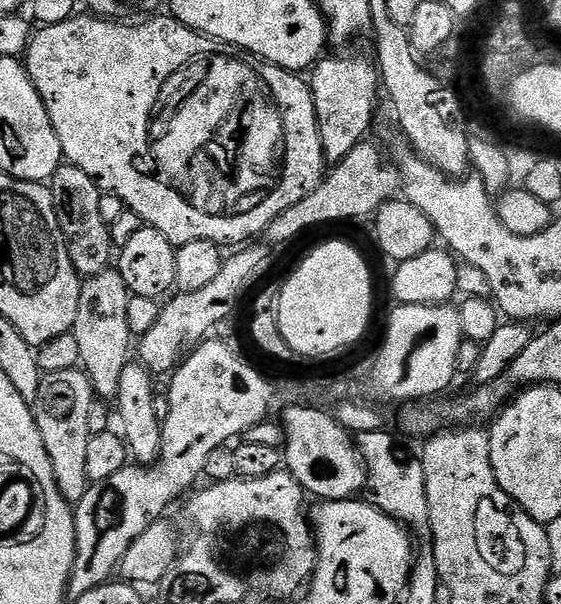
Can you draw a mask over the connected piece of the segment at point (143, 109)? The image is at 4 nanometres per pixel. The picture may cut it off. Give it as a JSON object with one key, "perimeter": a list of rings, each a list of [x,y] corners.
{"perimeter":[[[73,16],[73,17],[72,17],[72,18],[70,18],[70,19],[69,19],[69,20],[65,20],[65,21],[64,21],[64,22],[62,22],[62,23],[61,23],[61,24],[53,24],[53,25],[52,25],[52,26],[45,26],[45,27],[42,27],[42,28],[39,28],[39,29],[36,29],[36,30],[35,30],[35,31],[34,31],[34,33],[32,33],[32,36],[31,36],[31,43],[29,43],[29,45],[27,45],[27,52],[26,52],[26,55],[25,55],[25,65],[26,65],[26,67],[27,67],[27,74],[28,74],[28,76],[29,76],[29,77],[31,77],[31,79],[32,79],[32,80],[33,80],[33,88],[37,88],[37,92],[38,92],[38,93],[39,93],[39,95],[40,95],[40,96],[41,96],[41,100],[42,100],[42,101],[43,101],[43,103],[44,103],[44,104],[45,104],[45,108],[46,108],[46,109],[47,109],[47,111],[48,111],[48,112],[49,112],[49,120],[53,120],[53,128],[54,128],[54,129],[55,129],[55,131],[56,131],[56,132],[57,132],[57,140],[61,140],[61,148],[62,148],[62,149],[63,149],[63,156],[64,156],[64,159],[66,159],[66,161],[67,161],[67,162],[68,162],[68,163],[70,163],[70,165],[72,165],[72,166],[76,166],[76,167],[77,167],[77,168],[81,168],[81,172],[86,172],[86,174],[88,174],[88,176],[90,176],[90,178],[93,178],[93,179],[95,179],[95,183],[97,183],[97,185],[99,185],[99,188],[100,188],[100,191],[103,191],[103,192],[106,192],[106,193],[108,193],[108,194],[116,194],[116,196],[117,196],[117,197],[118,197],[118,198],[119,198],[119,199],[121,199],[121,200],[122,200],[122,202],[123,202],[123,204],[124,204],[124,207],[126,207],[126,209],[129,209],[129,210],[132,210],[132,212],[133,212],[133,213],[134,213],[134,214],[136,214],[136,216],[137,216],[137,217],[139,217],[139,219],[140,219],[140,220],[142,220],[142,222],[143,222],[143,223],[145,223],[145,224],[146,224],[146,225],[148,225],[148,226],[151,226],[151,227],[152,227],[152,228],[154,228],[154,230],[156,230],[156,231],[157,231],[157,232],[161,232],[161,236],[165,236],[165,237],[166,237],[166,238],[167,238],[167,239],[169,239],[169,240],[170,240],[170,242],[172,242],[172,244],[174,244],[174,246],[176,246],[176,247],[177,247],[177,248],[178,248],[178,247],[181,247],[181,246],[184,246],[184,245],[185,245],[185,244],[189,244],[189,243],[190,243],[190,242],[192,242],[192,241],[193,241],[193,240],[205,240],[205,241],[206,241],[206,242],[214,242],[214,243],[216,243],[216,244],[224,244],[224,243],[223,243],[223,242],[239,242],[239,243],[238,243],[238,244],[247,244],[247,243],[250,243],[250,242],[251,242],[251,241],[252,241],[252,240],[255,240],[255,239],[258,239],[258,238],[255,238],[255,237],[257,237],[257,236],[258,236],[258,234],[259,234],[259,237],[260,237],[260,235],[262,235],[262,234],[263,234],[263,233],[264,233],[264,231],[266,231],[266,229],[267,229],[267,227],[268,227],[268,226],[270,226],[270,225],[271,225],[271,222],[272,222],[272,221],[273,221],[273,220],[274,220],[274,218],[276,218],[276,217],[277,217],[277,216],[278,216],[278,215],[279,215],[279,214],[280,214],[280,213],[281,213],[281,212],[285,212],[285,208],[293,208],[293,204],[297,204],[297,203],[298,203],[298,202],[300,202],[300,201],[301,201],[301,200],[305,200],[305,196],[309,196],[309,192],[313,192],[313,191],[314,191],[314,190],[315,190],[315,189],[316,189],[316,188],[317,188],[317,187],[318,187],[318,186],[320,186],[320,185],[321,185],[321,184],[322,184],[322,182],[323,182],[323,180],[324,180],[324,177],[325,177],[325,169],[324,169],[324,170],[323,170],[323,166],[324,166],[324,167],[325,167],[325,159],[324,159],[324,157],[323,157],[323,149],[322,149],[322,148],[321,148],[321,132],[320,132],[320,131],[319,131],[319,129],[318,129],[318,128],[317,128],[317,112],[316,112],[316,111],[315,111],[315,105],[314,105],[314,104],[313,104],[313,96],[312,96],[312,95],[311,95],[311,87],[310,87],[310,85],[308,85],[308,83],[307,83],[307,82],[306,82],[306,81],[304,81],[304,79],[303,79],[303,82],[302,82],[302,80],[301,80],[301,79],[299,79],[299,78],[302,78],[302,77],[300,77],[300,75],[299,75],[299,74],[298,74],[298,73],[295,73],[295,72],[292,72],[292,71],[289,71],[289,70],[283,70],[283,69],[281,69],[281,68],[280,68],[280,66],[274,66],[274,65],[273,65],[273,64],[272,64],[272,63],[271,63],[271,62],[264,62],[264,61],[263,61],[263,59],[262,59],[262,58],[257,58],[257,57],[255,57],[255,55],[253,55],[253,54],[249,54],[249,53],[247,53],[247,51],[246,51],[246,50],[240,50],[240,49],[239,49],[239,47],[237,47],[237,46],[231,46],[231,45],[229,45],[229,44],[228,44],[228,43],[227,43],[227,42],[219,42],[219,41],[218,41],[218,40],[216,40],[216,38],[206,38],[206,37],[205,37],[205,36],[204,36],[204,35],[203,35],[203,34],[198,34],[198,33],[197,33],[197,32],[196,32],[196,30],[190,30],[190,29],[189,29],[189,27],[187,27],[187,26],[186,26],[186,25],[185,25],[185,24],[181,24],[181,23],[180,23],[180,22],[178,22],[178,21],[177,21],[177,19],[176,19],[176,18],[174,18],[174,17],[173,17],[173,16],[166,16],[166,17],[167,17],[167,18],[159,18],[159,17],[160,17],[160,16],[151,16],[151,17],[148,17],[148,18],[147,18],[147,19],[146,19],[146,20],[143,20],[143,21],[140,21],[140,22],[143,22],[143,23],[141,23],[141,24],[140,24],[140,26],[131,26],[131,25],[135,25],[135,24],[128,24],[128,23],[127,23],[127,22],[126,22],[126,21],[123,21],[123,20],[112,20],[112,19],[110,19],[110,18],[101,18],[101,17],[98,17],[98,16],[86,16],[86,17],[87,17],[87,18],[79,18],[79,17],[80,17],[80,16]]]}

